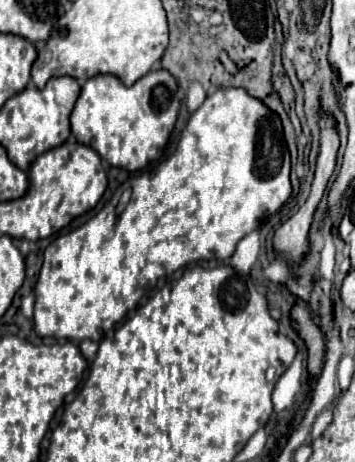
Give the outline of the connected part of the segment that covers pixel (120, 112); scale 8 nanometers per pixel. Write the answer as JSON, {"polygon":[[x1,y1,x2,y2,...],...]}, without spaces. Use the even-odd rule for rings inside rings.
{"polygon":[[167,70,149,72,133,86,123,86,117,76,99,74,85,82,71,112,71,130,77,142,91,146,111,166,137,172,163,156,179,104,179,84]]}

